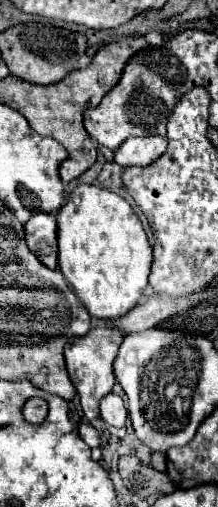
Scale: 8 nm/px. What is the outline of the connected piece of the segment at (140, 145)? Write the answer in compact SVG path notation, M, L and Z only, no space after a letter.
M149 135L149 137L133 137L121 143L121 147L115 151L115 163L125 167L145 167L159 159L161 153L167 149L167 137L163 135Z

